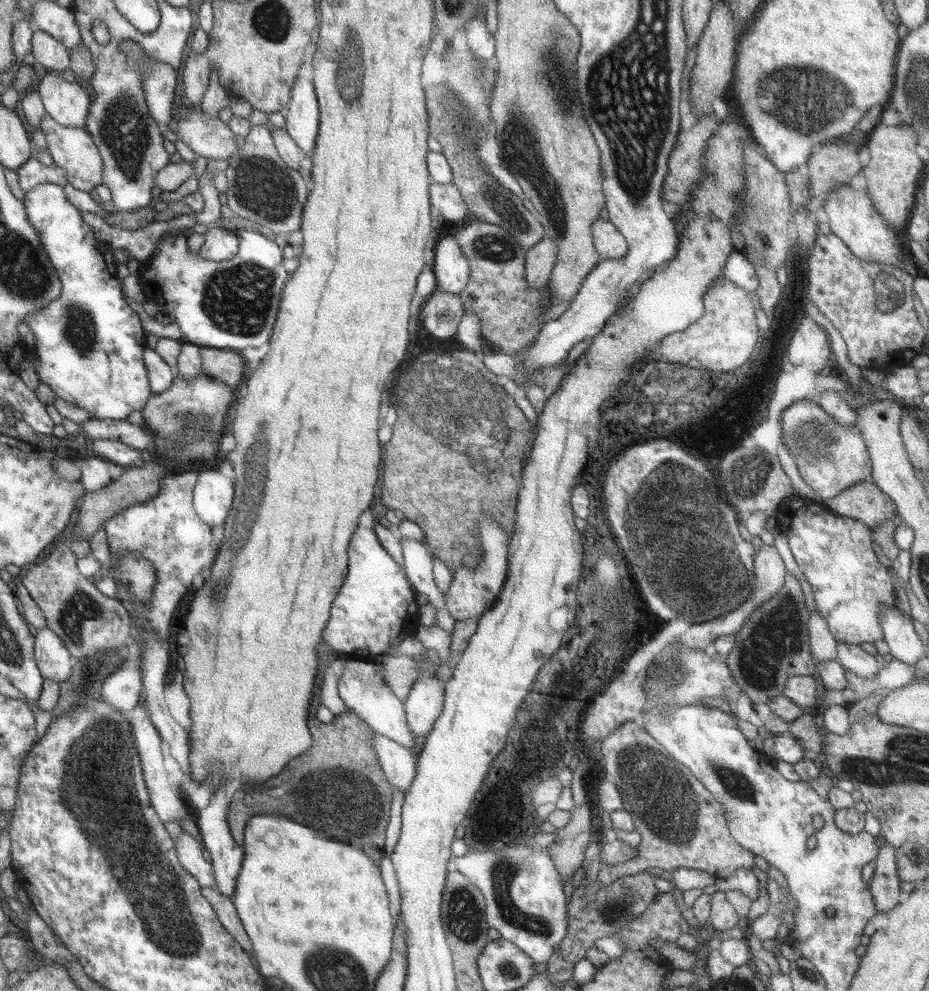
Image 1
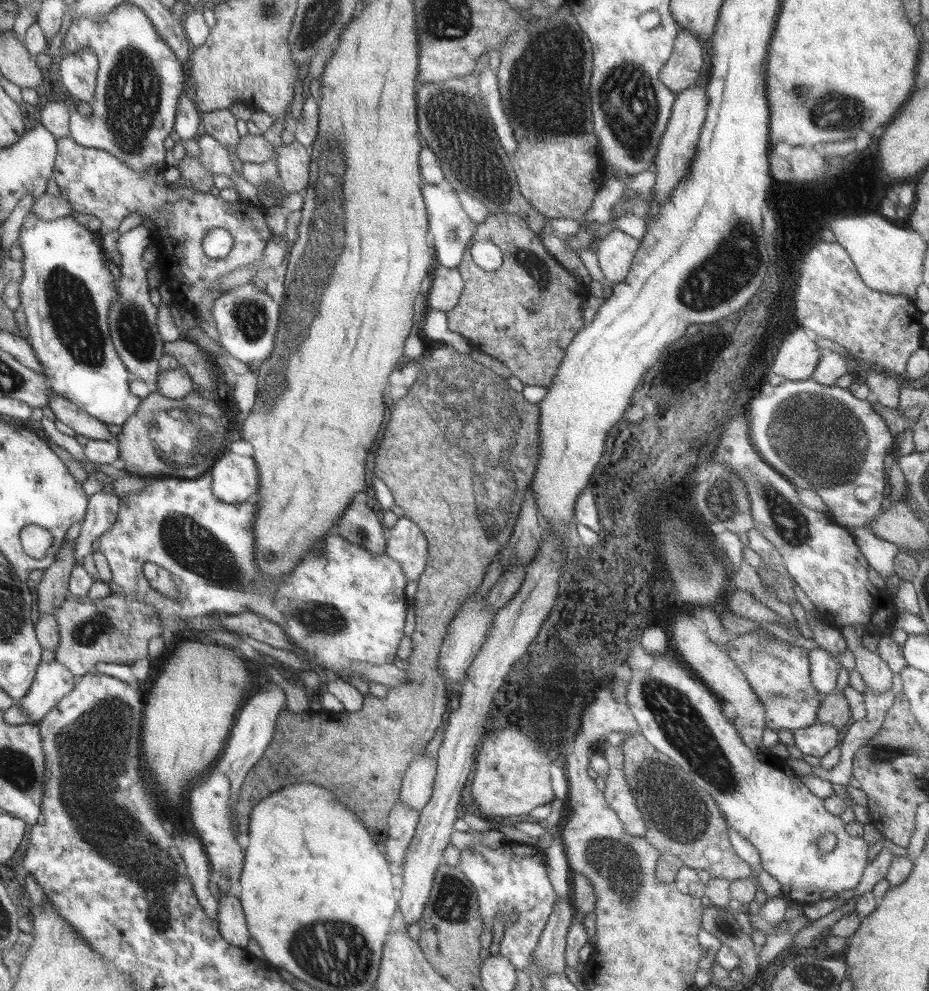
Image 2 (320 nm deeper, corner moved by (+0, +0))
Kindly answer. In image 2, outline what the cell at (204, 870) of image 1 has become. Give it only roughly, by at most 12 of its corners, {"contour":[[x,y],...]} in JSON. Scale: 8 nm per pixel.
{"contour":[[221,894],[219,931],[245,949],[252,940],[241,900]]}

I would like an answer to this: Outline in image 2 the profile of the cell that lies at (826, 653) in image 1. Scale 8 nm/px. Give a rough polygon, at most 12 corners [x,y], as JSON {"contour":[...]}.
{"contour":[[824,649],[808,653],[810,680],[821,694],[834,693],[838,661]]}

